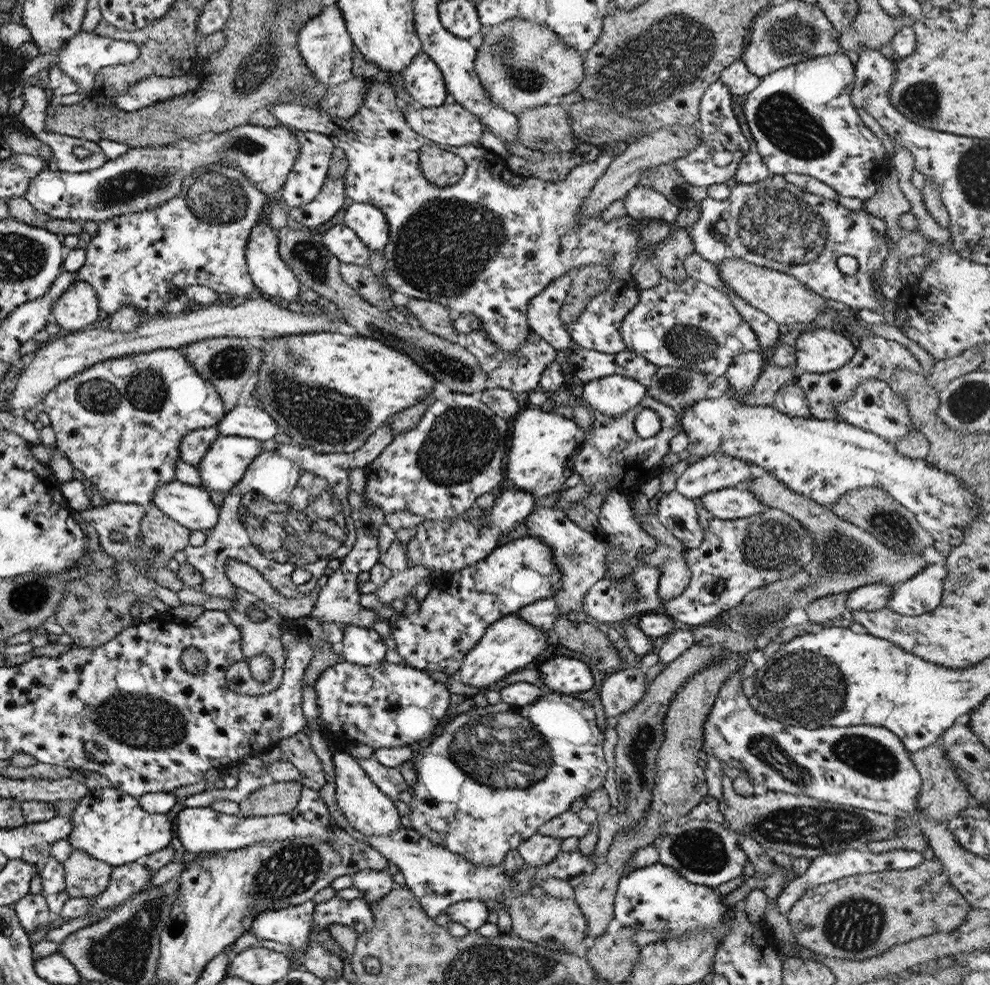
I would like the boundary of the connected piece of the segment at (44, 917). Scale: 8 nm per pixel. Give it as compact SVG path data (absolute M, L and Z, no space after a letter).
M28 893L17 900L12 907L27 934L45 929L54 919L54 914L50 912L46 899L40 893Z

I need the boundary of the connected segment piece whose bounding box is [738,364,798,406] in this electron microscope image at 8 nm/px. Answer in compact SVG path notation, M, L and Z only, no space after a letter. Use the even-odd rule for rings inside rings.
M768 364L764 367L752 390L738 400L749 406L772 406L779 388L796 379L797 373L795 366L781 367Z

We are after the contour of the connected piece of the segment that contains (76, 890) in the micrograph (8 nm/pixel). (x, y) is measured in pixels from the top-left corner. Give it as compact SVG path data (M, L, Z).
M74 848L66 862L65 883L68 894L76 897L96 897L108 888L113 866L92 858L87 852Z

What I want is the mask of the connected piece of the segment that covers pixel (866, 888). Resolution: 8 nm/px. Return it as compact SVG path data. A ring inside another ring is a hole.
M937 858L904 870L854 874L809 888L786 915L796 941L804 948L834 958L864 960L896 944L952 931L971 909Z

